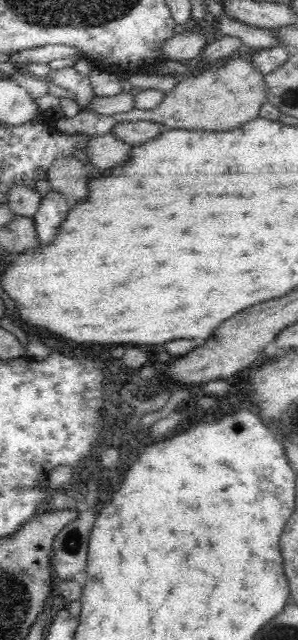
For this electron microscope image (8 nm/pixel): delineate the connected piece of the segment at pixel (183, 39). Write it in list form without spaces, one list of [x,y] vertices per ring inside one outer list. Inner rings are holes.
[[[188,30],[183,34],[167,38],[167,41],[159,49],[159,55],[163,59],[187,63],[188,60],[204,51],[207,45],[205,32],[193,33]]]

